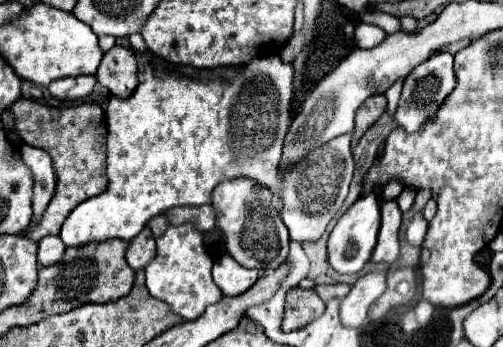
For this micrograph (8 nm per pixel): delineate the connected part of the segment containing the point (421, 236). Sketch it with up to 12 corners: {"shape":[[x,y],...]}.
{"shape":[[415,215],[405,239],[421,247],[427,235],[427,221]]}

